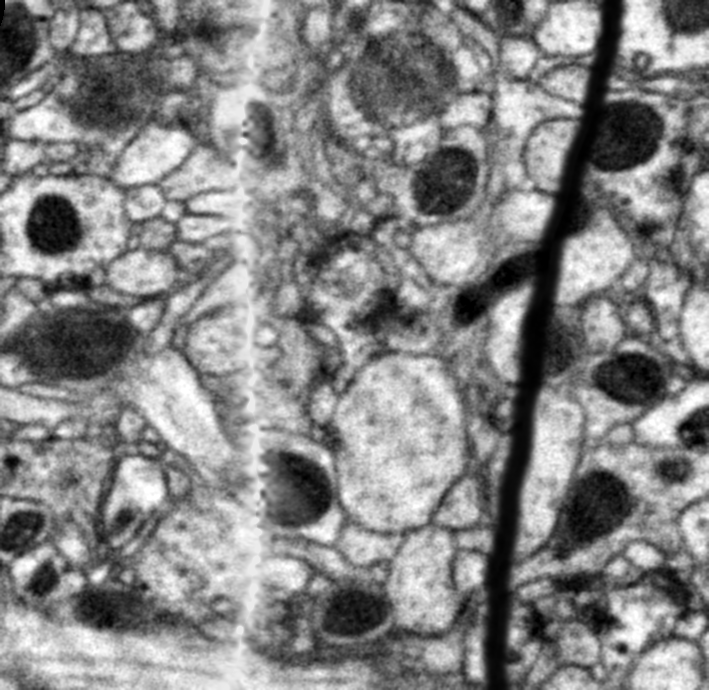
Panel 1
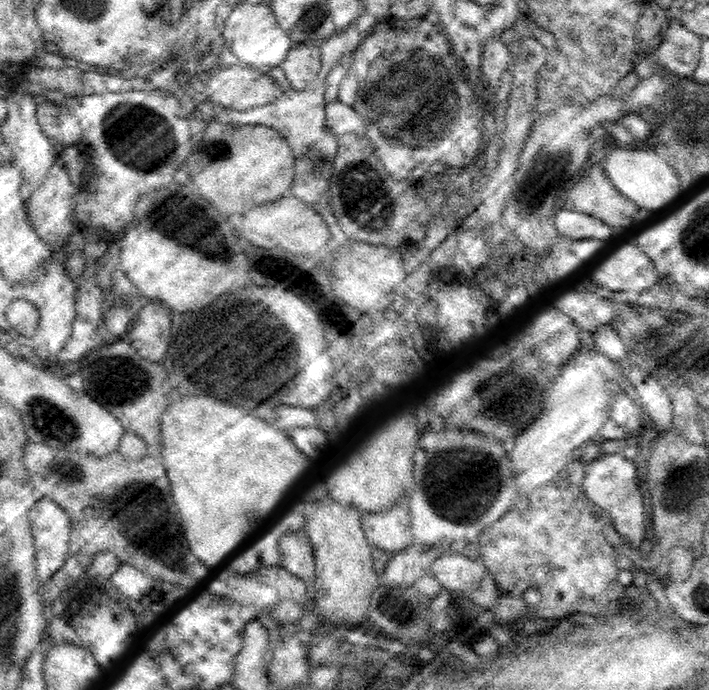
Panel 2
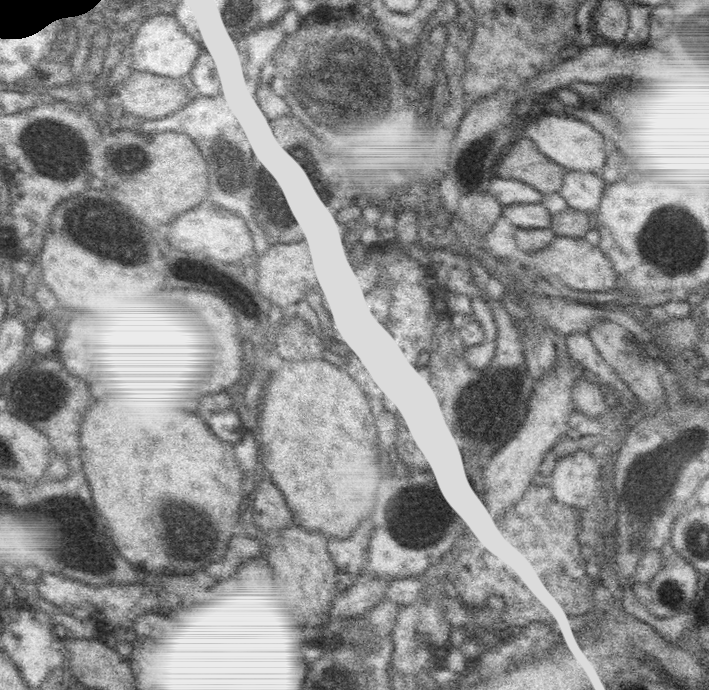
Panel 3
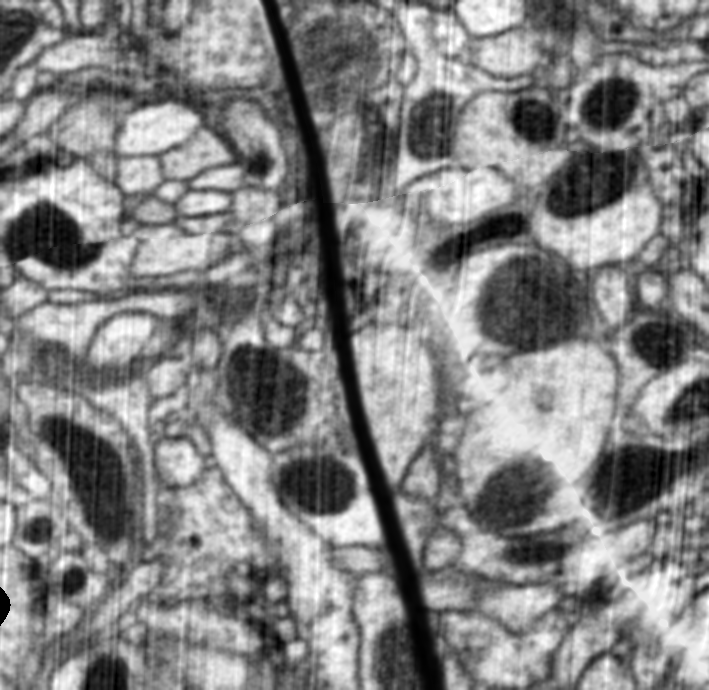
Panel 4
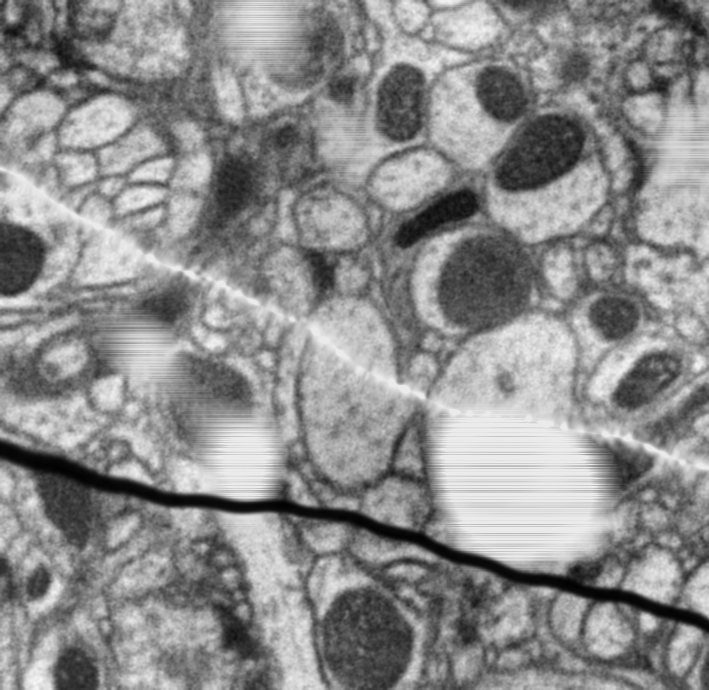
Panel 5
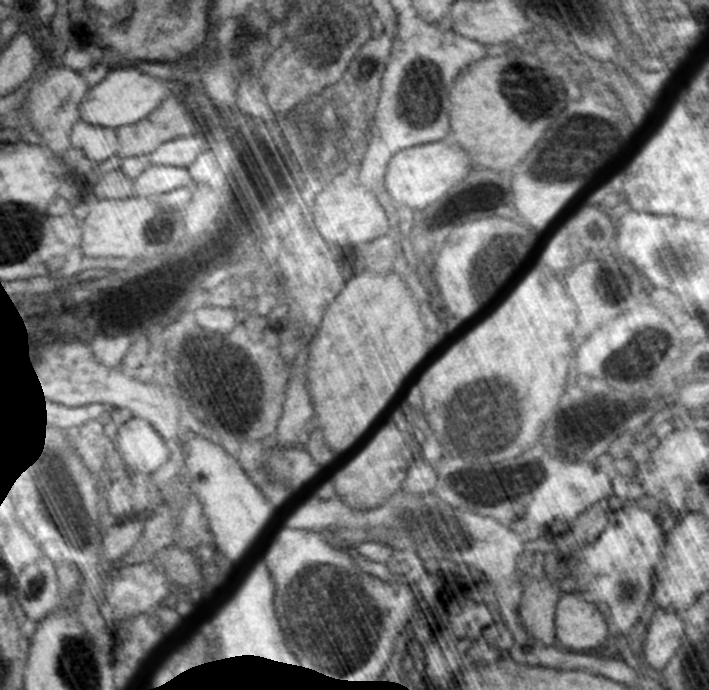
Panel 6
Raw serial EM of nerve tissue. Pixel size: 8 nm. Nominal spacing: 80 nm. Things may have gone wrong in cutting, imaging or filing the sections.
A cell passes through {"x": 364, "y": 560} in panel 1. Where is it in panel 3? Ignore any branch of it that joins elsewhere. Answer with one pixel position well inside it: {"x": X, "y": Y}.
{"x": 349, "y": 555}

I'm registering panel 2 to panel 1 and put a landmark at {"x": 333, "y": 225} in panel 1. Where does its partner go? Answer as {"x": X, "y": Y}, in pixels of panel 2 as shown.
{"x": 470, "y": 259}

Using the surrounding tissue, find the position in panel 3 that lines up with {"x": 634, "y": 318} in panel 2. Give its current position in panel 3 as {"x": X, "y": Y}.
{"x": 600, "y": 317}

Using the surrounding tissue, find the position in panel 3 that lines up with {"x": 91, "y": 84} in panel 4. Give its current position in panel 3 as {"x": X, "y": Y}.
{"x": 620, "y": 92}

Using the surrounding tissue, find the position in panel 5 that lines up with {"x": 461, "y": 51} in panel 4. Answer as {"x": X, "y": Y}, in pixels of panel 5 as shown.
{"x": 425, "y": 26}

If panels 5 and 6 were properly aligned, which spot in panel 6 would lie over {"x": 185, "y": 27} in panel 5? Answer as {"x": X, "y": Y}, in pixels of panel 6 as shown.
{"x": 204, "y": 11}

